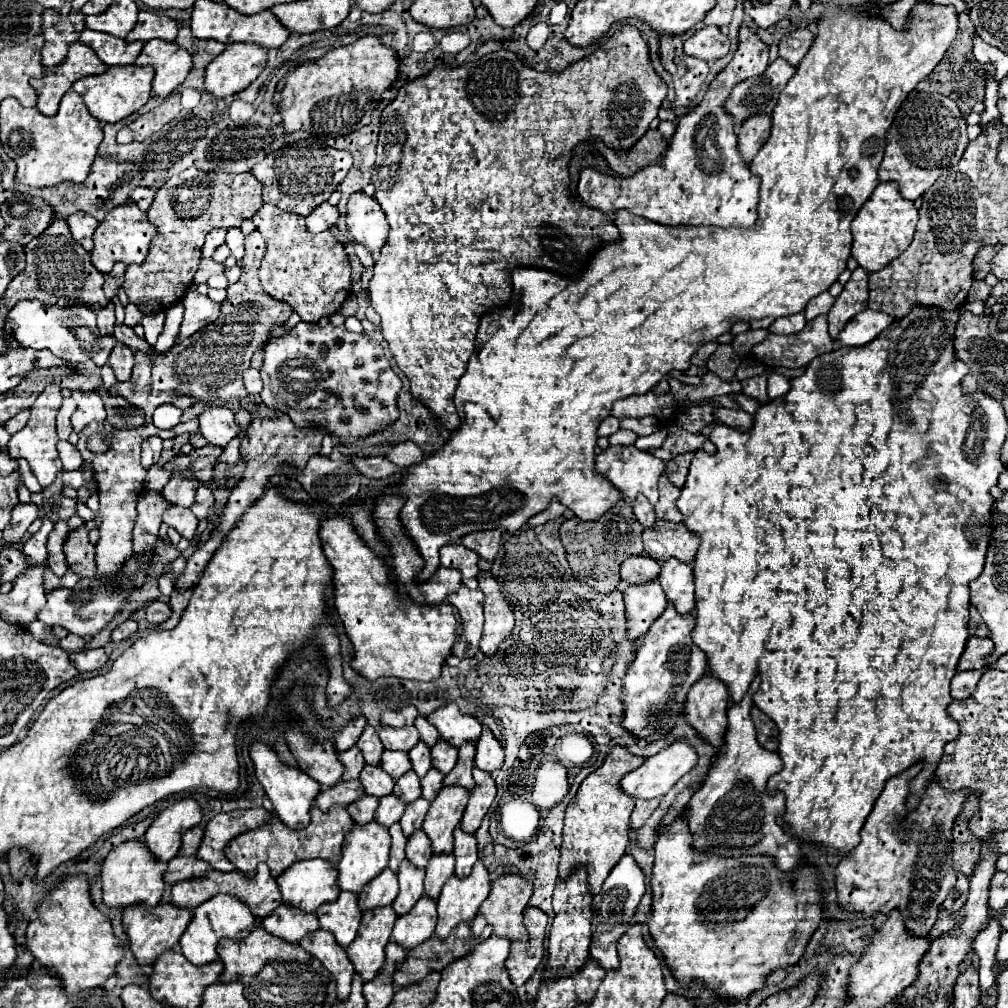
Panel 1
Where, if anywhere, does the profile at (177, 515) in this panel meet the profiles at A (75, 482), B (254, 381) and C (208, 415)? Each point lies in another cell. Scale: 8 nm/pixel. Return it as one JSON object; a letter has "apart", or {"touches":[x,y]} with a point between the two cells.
{"A":"apart","B":"apart","C":"apart"}

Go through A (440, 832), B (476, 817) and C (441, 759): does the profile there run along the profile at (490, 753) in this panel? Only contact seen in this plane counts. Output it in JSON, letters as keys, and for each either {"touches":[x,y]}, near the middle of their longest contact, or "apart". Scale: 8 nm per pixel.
{"A":"apart","B":{"touches":[483,770]},"C":"apart"}

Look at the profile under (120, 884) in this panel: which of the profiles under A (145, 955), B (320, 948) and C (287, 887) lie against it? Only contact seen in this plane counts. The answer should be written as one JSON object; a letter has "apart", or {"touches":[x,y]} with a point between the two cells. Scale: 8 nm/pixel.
{"A":{"touches":[141,904]},"B":"apart","C":"apart"}

